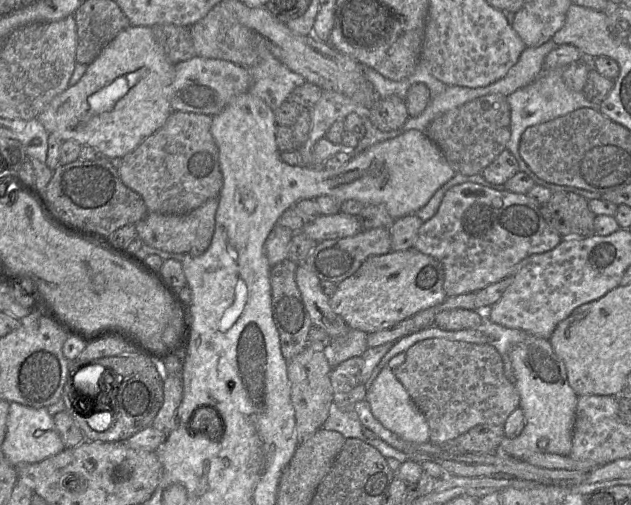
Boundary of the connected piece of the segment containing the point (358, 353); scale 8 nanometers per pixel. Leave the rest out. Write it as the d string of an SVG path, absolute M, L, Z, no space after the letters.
M349 329L346 335L332 339L323 352L331 368L335 368L350 358L361 357L367 349L367 333Z

